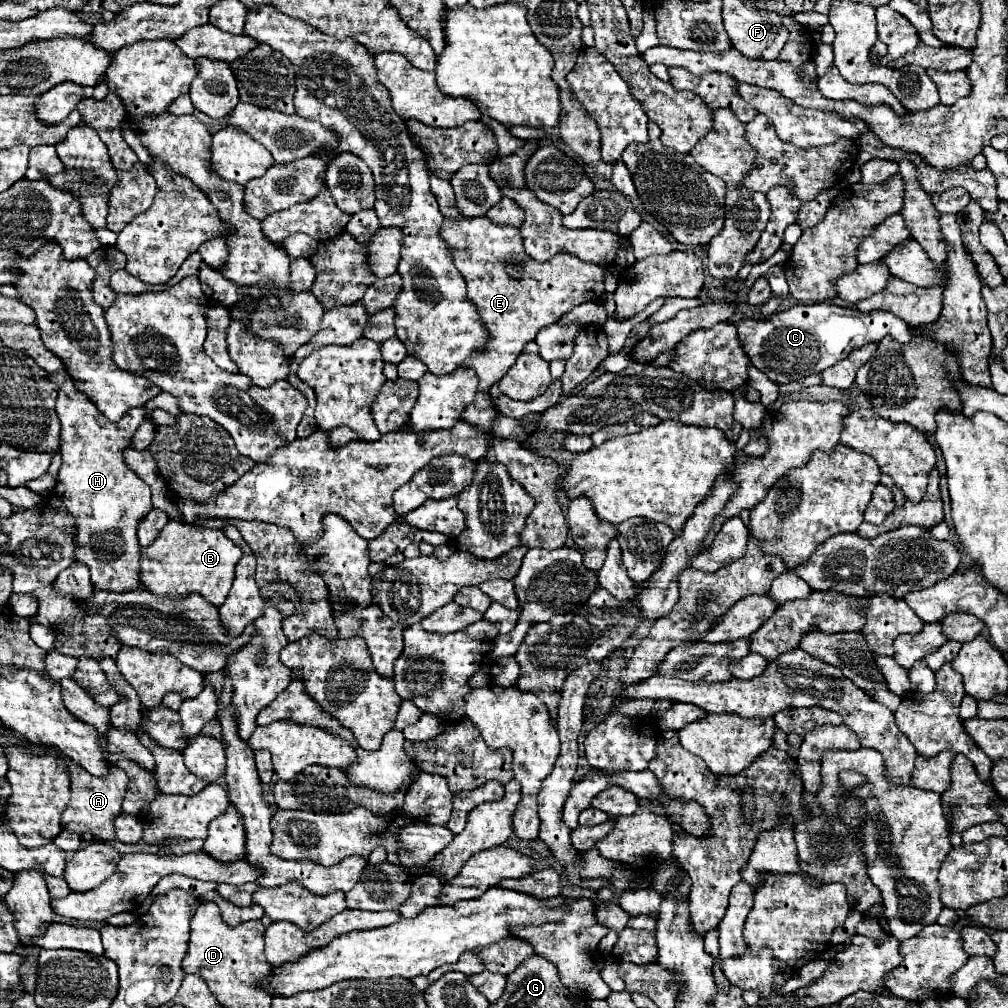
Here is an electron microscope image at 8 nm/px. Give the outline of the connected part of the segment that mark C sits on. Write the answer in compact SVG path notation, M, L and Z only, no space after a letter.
M833 303L795 305L765 319L747 317L739 321L737 331L751 363L779 385L799 381L813 373L821 373L823 369L839 363L853 349L863 347L871 341L879 343L885 335L891 335L899 343L911 341L911 329L907 327L907 323L891 313L873 311L869 315L863 315L857 309L847 309Z

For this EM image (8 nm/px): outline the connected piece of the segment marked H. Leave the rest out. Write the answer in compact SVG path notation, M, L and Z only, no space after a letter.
M49 375L49 381L59 385L57 395L57 415L61 419L61 469L55 489L49 495L49 505L67 509L75 517L77 523L77 561L87 565L91 571L91 583L95 591L133 591L139 589L139 541L137 541L137 525L141 519L153 509L151 505L151 489L123 463L123 451L131 445L131 435L139 429L139 423L145 419L143 409L129 411L121 421L111 423L99 415L99 409L75 389L75 383L65 375Z

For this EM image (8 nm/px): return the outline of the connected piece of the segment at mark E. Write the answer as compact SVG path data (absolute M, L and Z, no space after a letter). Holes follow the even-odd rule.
M445 217L441 227L441 239L453 253L455 267L467 283L467 297L477 307L481 323L489 333L489 343L471 355L461 367L471 367L479 379L479 399L463 411L463 421L471 427L487 427L499 411L491 407L487 399L491 387L503 379L503 375L513 367L521 355L525 343L535 341L537 333L559 321L571 307L587 301L601 301L605 287L605 269L593 263L585 263L569 253L557 253L549 263L539 263L531 259L523 249L523 239L519 229L507 225L495 225L487 217L477 219L451 219ZM507 261L517 265L521 279L511 279L507 275Z

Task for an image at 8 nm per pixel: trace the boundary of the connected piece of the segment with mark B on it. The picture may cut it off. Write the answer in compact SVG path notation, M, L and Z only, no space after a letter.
M169 521L155 543L141 549L141 583L155 595L183 599L191 593L199 593L207 603L221 607L233 585L235 565L241 557L241 547L235 545L223 529L191 527Z

